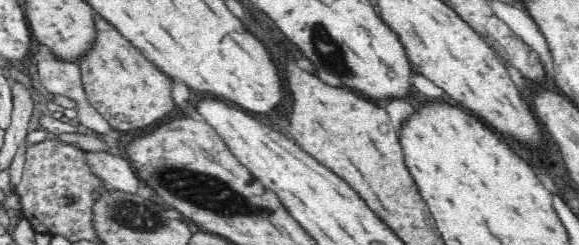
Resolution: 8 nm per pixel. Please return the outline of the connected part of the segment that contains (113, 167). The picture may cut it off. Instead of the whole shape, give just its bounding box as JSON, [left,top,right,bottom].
[82,150,142,194]

